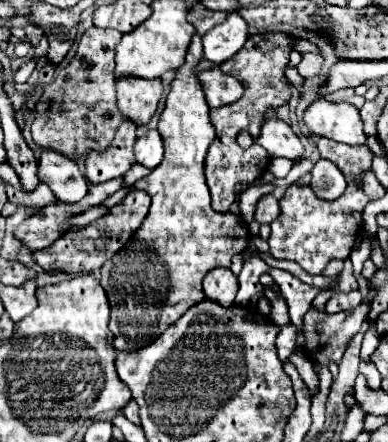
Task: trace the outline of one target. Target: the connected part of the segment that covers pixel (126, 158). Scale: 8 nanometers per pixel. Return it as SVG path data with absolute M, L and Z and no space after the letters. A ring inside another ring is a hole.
M121 124L115 140L111 142L111 146L107 150L101 152L89 152L85 158L85 166L87 166L87 180L89 182L107 182L111 178L123 176L131 166L136 162L135 154L133 154L133 144L131 148L127 148L125 152L121 152L121 144L125 144L125 126ZM119 144L119 146L117 146ZM118 165L118 166L117 166Z

